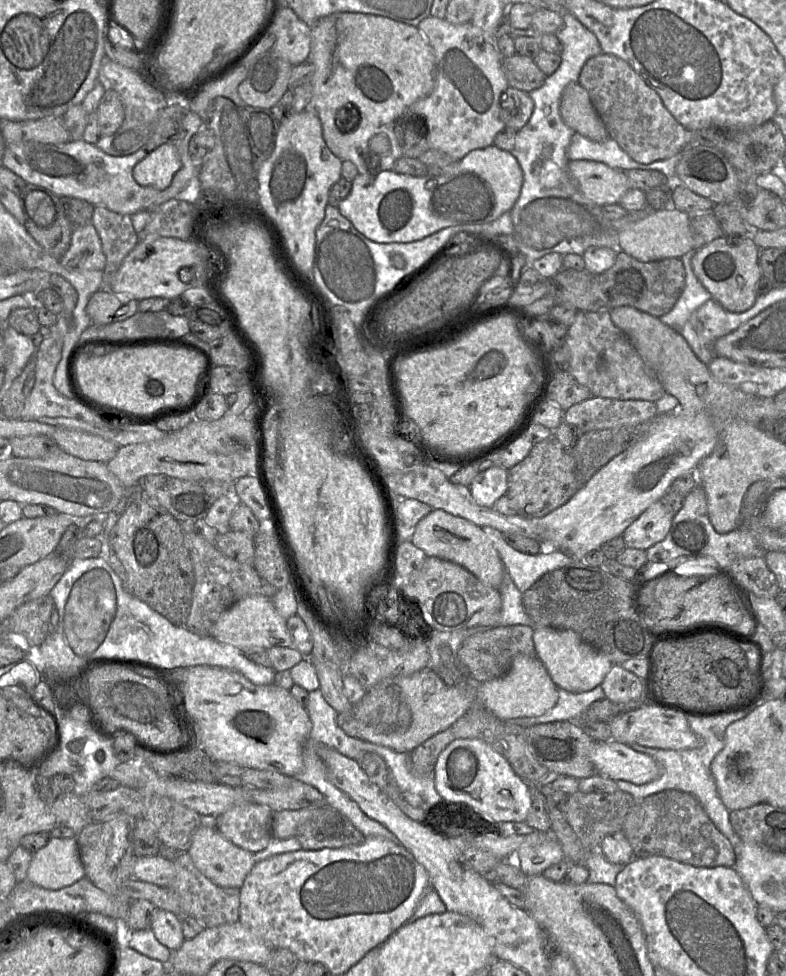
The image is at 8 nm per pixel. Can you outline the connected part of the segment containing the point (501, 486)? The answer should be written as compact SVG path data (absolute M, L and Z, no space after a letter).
M492 466L480 472L469 486L470 493L480 506L492 508L508 491L508 470Z

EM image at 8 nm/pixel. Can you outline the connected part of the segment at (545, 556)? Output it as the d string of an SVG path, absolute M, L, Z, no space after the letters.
M482 526L483 531L490 539L495 549L498 551L504 564L506 574L513 580L517 589L526 592L539 578L545 573L552 571L557 566L568 565L569 561L573 562L573 557L562 550L547 550L543 545L543 551L538 554L528 554L512 548L506 541L505 536L499 530L490 526Z

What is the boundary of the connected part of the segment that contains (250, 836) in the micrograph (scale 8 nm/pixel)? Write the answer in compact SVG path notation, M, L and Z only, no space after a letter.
M243 803L216 816L215 828L235 845L258 852L271 839L274 811L267 805Z

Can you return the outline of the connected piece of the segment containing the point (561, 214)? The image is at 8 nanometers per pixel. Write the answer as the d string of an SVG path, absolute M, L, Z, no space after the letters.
M567 11L563 15L563 25L554 35L562 44L561 63L553 74L545 78L541 87L529 92L534 101L534 110L527 124L516 133L514 148L510 151L523 171L519 198L509 211L513 236L519 251L530 263L549 253L583 256L590 247L621 251L619 231L613 226L612 220L604 216L602 206L581 193L568 171L570 160L567 149L574 132L560 115L560 101L565 87L578 82L585 63L603 51L594 33Z

